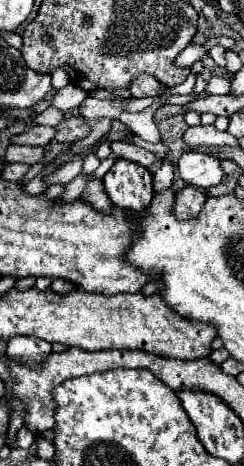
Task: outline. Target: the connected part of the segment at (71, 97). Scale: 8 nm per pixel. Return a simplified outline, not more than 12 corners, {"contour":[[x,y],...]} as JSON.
{"contour":[[68,84],[55,99],[34,104],[36,114],[48,106],[60,111],[78,108],[86,96],[82,88]]}

